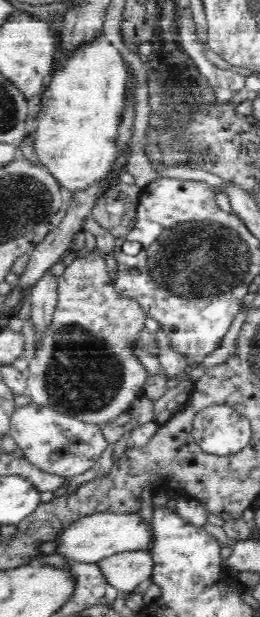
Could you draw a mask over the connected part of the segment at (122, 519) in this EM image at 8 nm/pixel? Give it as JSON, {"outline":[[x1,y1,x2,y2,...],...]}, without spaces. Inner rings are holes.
{"outline":[[140,511,100,512,82,517,73,523,61,537,59,537,57,553,64,557,72,557,75,561,99,561,111,554,121,553,127,550,148,550,154,541,153,525,141,515]]}

